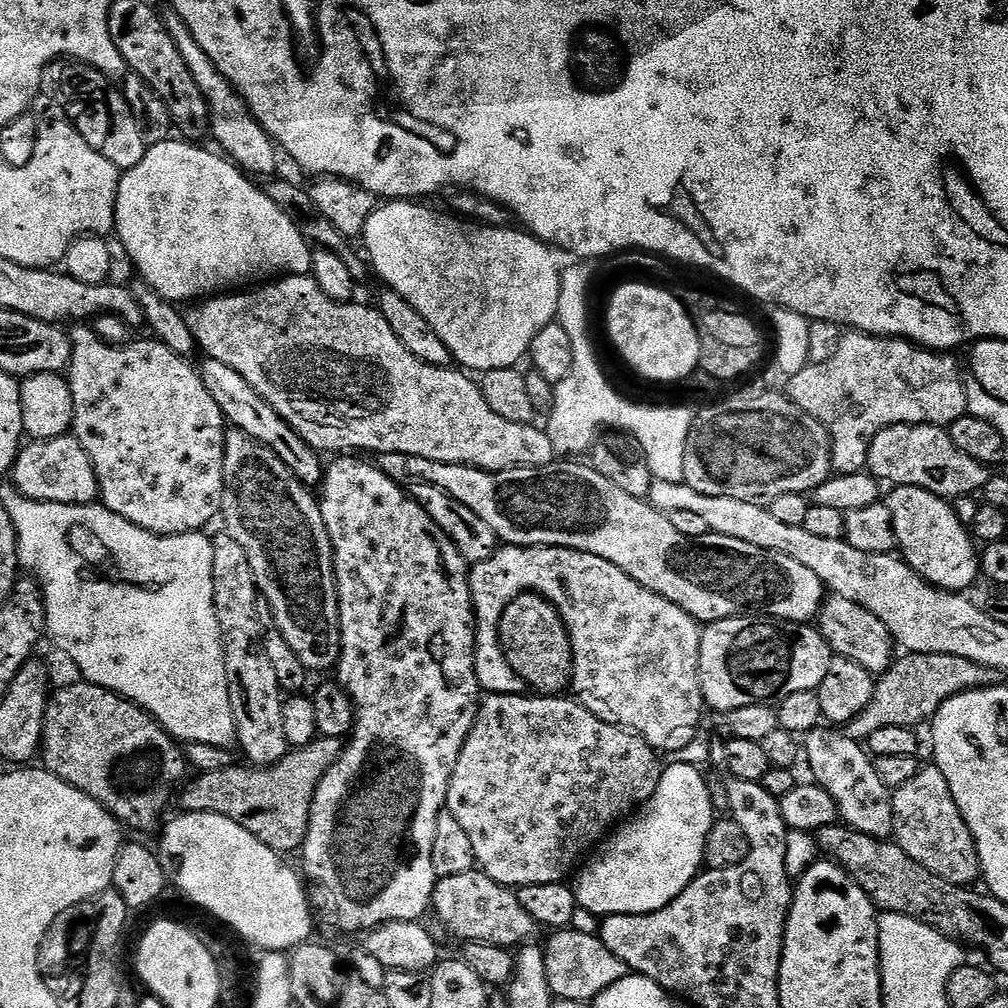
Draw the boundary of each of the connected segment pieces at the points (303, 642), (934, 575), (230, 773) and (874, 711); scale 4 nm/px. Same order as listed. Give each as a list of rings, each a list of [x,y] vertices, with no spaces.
[[[229,427],[224,438],[224,483],[226,485],[226,516],[228,512],[227,531],[235,540],[242,542],[242,546],[246,550],[246,554],[250,558],[250,566],[254,570],[256,581],[260,587],[261,597],[266,601],[267,607],[268,604],[272,607],[272,612],[276,615],[276,624],[280,627],[281,632],[279,632],[279,635],[284,643],[288,645],[291,655],[309,673],[328,672],[331,668],[333,671],[340,662],[340,656],[344,647],[344,633],[340,631],[340,595],[336,585],[336,565],[332,555],[332,538],[328,533],[328,527],[320,509],[320,500],[317,497],[312,497],[313,489],[309,485],[303,484],[294,474],[294,470],[274,450],[270,450],[262,442],[258,442],[240,428]]]
[[[896,486],[891,491],[892,497],[887,497],[886,503],[892,511],[896,543],[903,559],[935,588],[946,588],[949,592],[968,590],[964,588],[970,587],[976,576],[978,580],[981,575],[980,552],[966,524],[948,505],[951,503],[943,496],[935,496],[930,490],[914,486]]]
[[[320,736],[297,752],[296,749],[289,751],[268,768],[233,766],[203,773],[189,788],[183,807],[187,812],[222,814],[250,830],[267,848],[281,854],[303,849],[312,822],[312,799],[324,775],[340,761],[345,747],[345,741],[339,736]]]
[[[904,654],[887,672],[876,680],[876,690],[870,706],[858,714],[858,718],[846,725],[850,738],[866,742],[870,734],[885,726],[916,728],[920,723],[931,721],[936,711],[947,700],[974,688],[986,688],[1001,683],[1001,673],[993,668],[972,662],[970,658],[958,658],[950,654]]]

